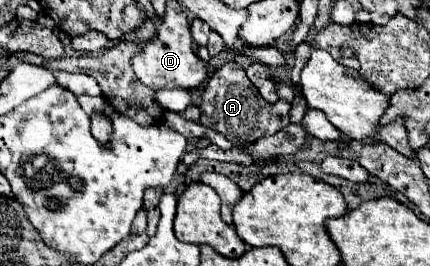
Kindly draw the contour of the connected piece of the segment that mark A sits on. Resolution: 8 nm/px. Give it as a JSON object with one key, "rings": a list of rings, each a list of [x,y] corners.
{"rings":[[[227,62],[217,68],[201,96],[201,118],[199,124],[223,134],[233,146],[249,146],[265,136],[271,136],[289,124],[291,102],[283,100],[285,106],[277,108],[261,98],[257,88],[245,76],[245,70],[237,62]]]}

